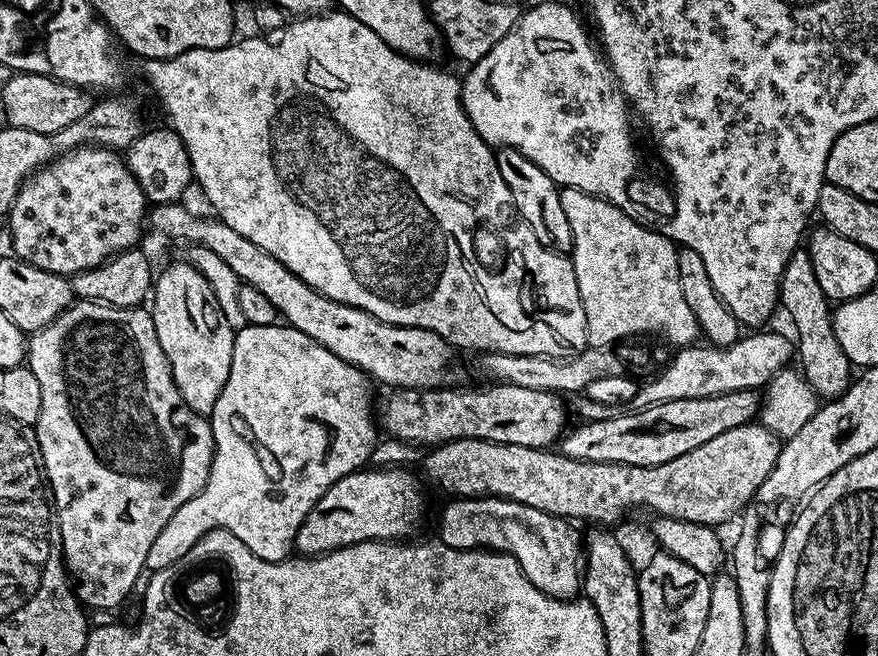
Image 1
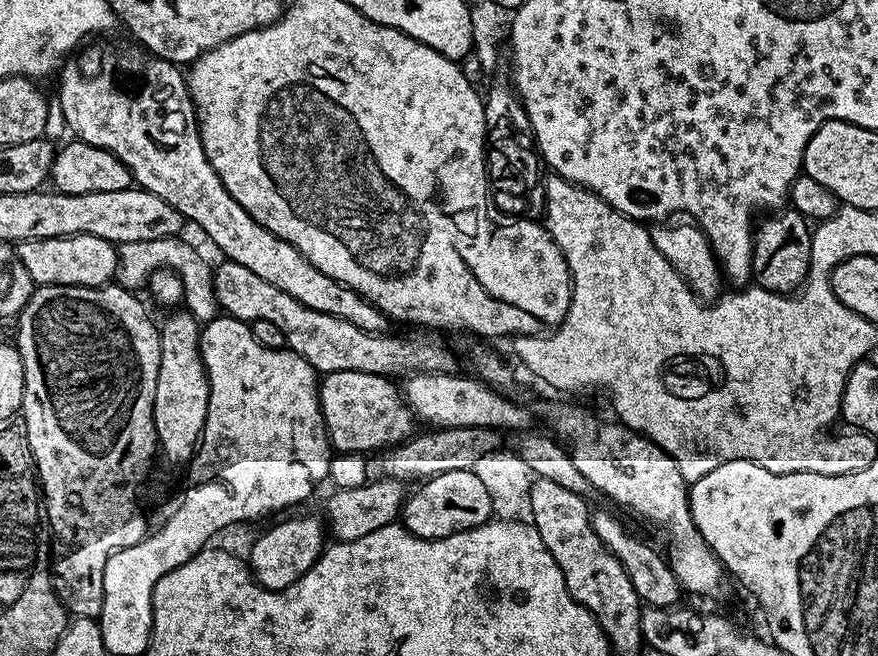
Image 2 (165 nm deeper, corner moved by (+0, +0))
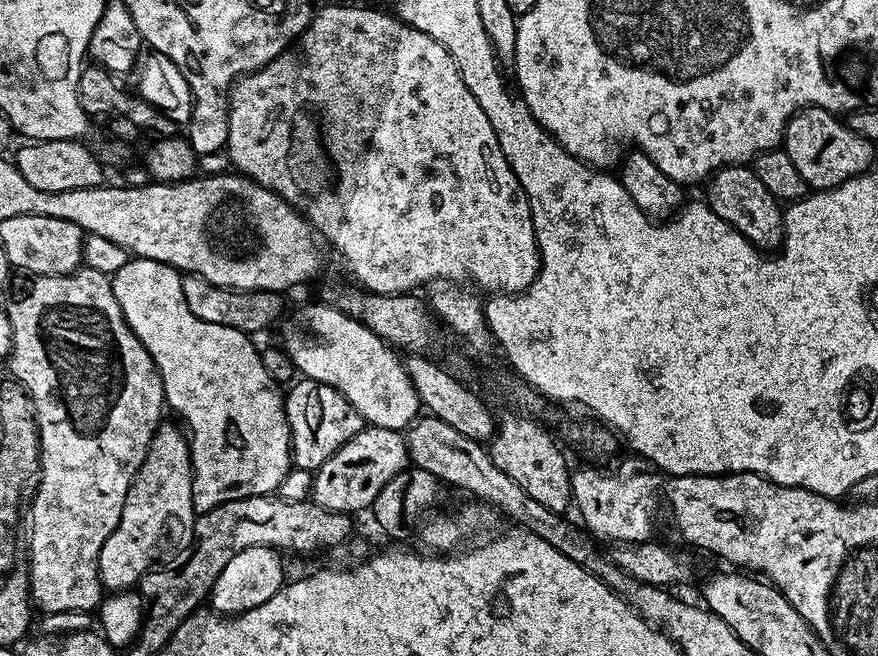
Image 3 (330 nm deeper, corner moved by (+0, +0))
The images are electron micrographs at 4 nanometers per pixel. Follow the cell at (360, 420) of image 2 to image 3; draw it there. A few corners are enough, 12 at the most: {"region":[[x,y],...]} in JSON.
{"region":[[297,379],[284,408],[292,462],[315,473],[362,414],[334,386]]}

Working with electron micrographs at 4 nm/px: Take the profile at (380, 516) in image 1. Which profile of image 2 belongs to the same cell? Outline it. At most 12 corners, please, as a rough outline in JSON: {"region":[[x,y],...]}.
{"region":[[292,516],[253,542],[250,567],[277,592],[312,569],[326,524]]}

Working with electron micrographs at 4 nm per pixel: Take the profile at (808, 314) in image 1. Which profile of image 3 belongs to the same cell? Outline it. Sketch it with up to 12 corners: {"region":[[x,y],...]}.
{"region":[[726,164],[706,203],[754,247],[779,249],[784,208],[755,167]]}

